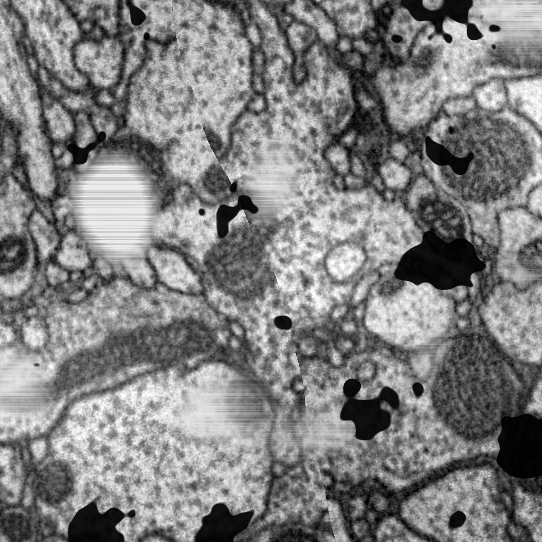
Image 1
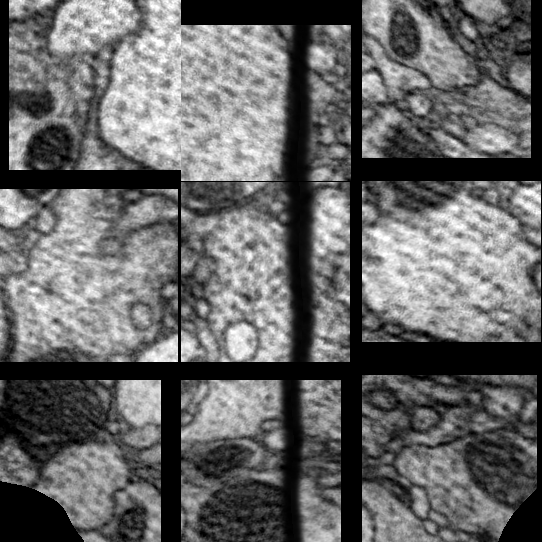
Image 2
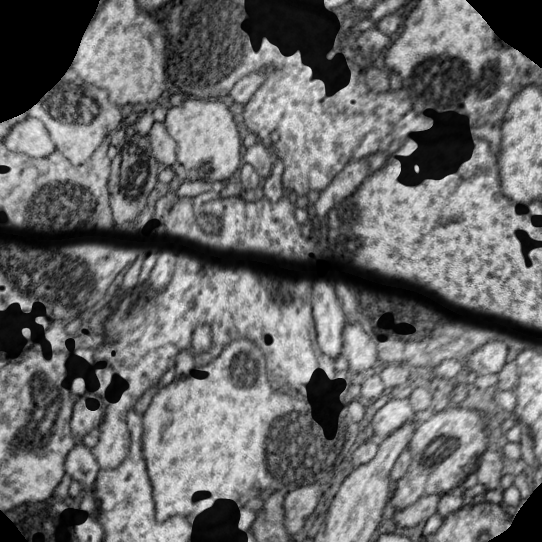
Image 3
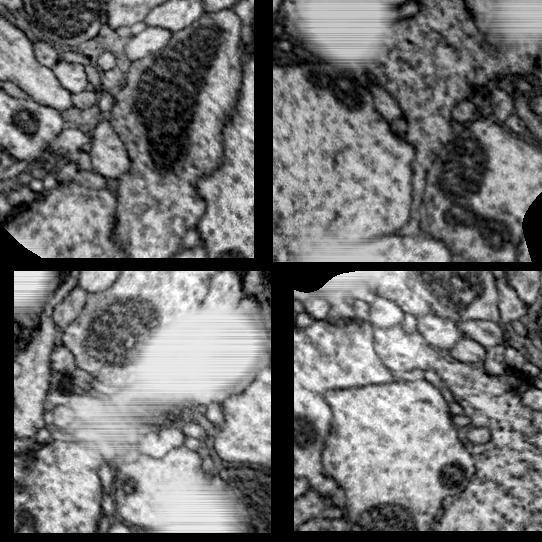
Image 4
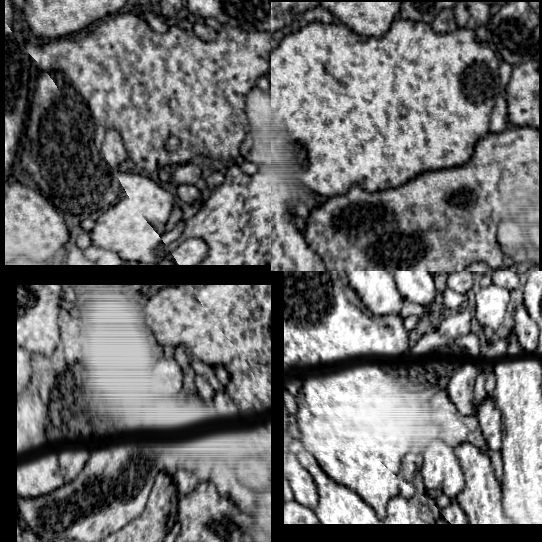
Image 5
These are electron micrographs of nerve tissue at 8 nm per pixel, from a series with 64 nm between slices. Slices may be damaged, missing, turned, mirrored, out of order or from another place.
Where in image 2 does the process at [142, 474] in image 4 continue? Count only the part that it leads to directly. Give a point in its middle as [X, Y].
[156, 385]

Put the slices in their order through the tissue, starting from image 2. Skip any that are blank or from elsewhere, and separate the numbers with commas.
2, 1, 5, 3, 4

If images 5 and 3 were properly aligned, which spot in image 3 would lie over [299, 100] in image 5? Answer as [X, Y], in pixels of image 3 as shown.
[398, 203]

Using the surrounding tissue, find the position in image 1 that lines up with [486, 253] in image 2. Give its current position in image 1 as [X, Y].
[173, 87]

